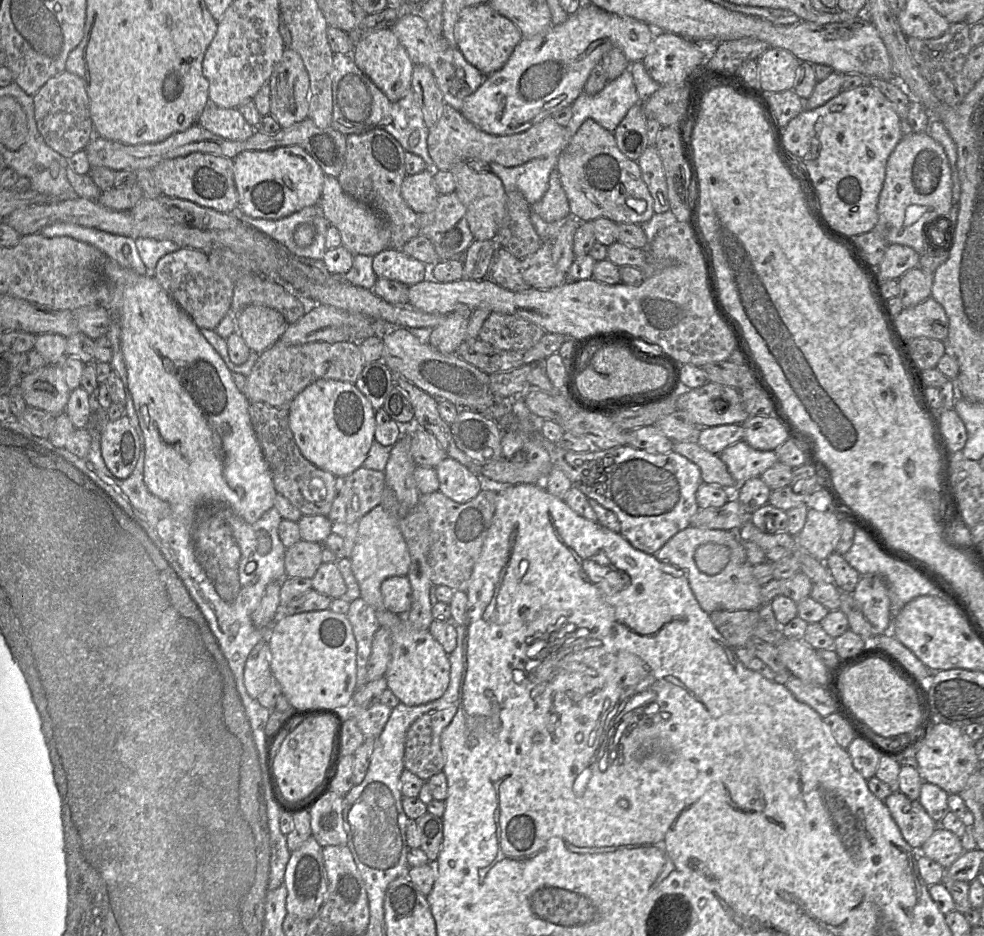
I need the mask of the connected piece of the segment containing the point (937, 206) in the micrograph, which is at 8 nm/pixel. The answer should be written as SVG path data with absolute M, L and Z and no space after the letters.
M928 132L902 136L887 159L877 203L878 220L872 231L887 244L909 246L922 254L931 246L929 232L935 225L943 225L951 207L951 170L942 146Z

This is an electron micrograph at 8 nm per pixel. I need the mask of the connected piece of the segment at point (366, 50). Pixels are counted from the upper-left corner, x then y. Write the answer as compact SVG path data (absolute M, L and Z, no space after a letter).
M390 28L381 29L364 36L354 46L351 56L358 68L390 101L399 101L411 90L414 63Z

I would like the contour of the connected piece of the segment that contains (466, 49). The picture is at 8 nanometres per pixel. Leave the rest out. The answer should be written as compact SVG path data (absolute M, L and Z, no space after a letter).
M485 3L461 11L455 26L455 39L464 58L482 74L489 76L507 63L523 35L512 21L495 11L489 3Z

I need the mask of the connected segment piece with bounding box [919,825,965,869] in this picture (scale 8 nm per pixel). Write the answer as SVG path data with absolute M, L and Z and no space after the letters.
M939 825L919 850L919 854L934 860L944 869L948 869L964 852L961 838Z

